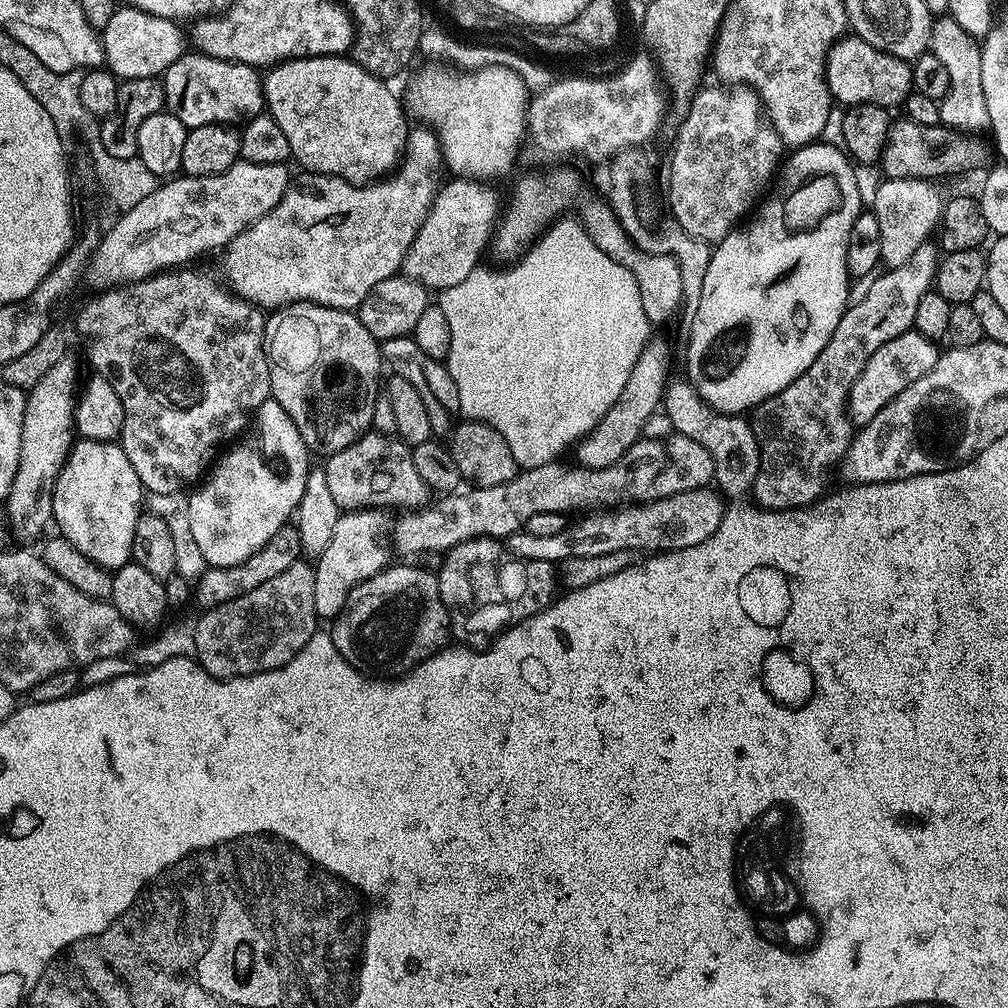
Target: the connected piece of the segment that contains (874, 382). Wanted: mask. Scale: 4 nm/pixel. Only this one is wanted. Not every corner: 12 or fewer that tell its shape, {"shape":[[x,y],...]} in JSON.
{"shape":[[915,330],[878,346],[850,386],[848,419],[868,424],[930,374],[937,341]]}

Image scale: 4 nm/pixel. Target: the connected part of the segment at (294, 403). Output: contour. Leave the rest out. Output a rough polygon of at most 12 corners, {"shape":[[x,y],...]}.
{"shape":[[355,311],[264,322],[271,399],[312,440],[360,439],[382,348]]}

